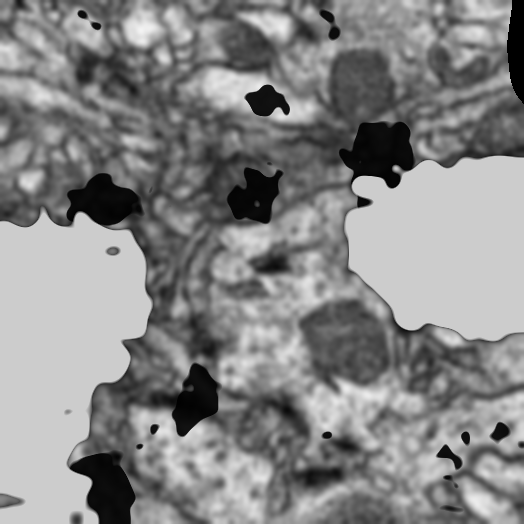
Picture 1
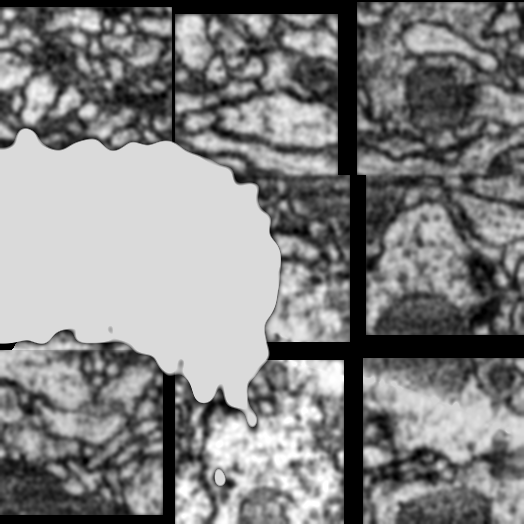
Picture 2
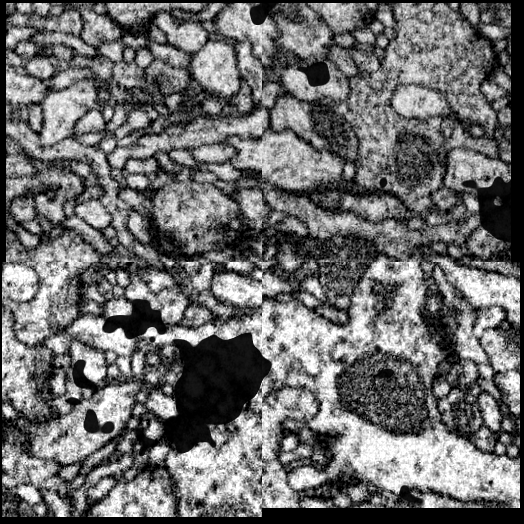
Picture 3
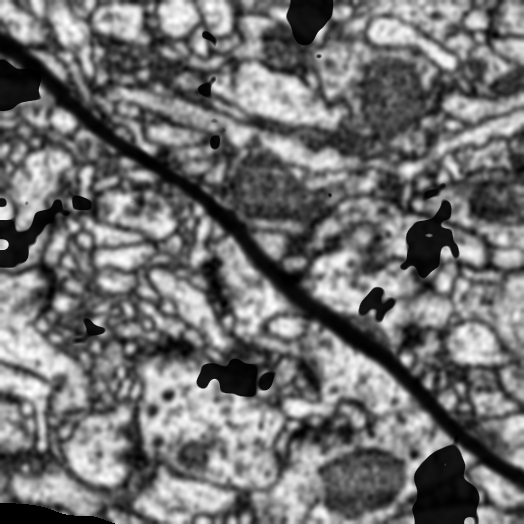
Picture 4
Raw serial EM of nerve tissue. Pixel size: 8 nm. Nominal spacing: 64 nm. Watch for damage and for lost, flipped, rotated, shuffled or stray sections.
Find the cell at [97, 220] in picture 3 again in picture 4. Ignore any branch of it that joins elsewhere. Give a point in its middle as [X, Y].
[64, 120]

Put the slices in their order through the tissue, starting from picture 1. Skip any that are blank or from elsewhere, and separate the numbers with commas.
1, 4, 2, 3

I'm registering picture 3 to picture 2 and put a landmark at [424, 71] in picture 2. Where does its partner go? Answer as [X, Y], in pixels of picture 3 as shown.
[410, 132]

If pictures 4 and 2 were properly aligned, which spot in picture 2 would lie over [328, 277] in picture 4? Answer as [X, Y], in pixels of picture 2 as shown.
[400, 259]

